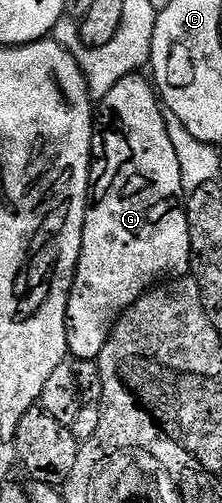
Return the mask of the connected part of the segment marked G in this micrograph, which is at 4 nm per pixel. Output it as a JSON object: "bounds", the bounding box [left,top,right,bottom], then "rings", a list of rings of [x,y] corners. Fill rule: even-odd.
{"bounds":[70,76,192,364],"rings":[[[131,76],[122,79],[114,88],[109,89],[108,96],[110,96],[110,119],[106,122],[106,135],[101,135],[100,146],[106,149],[106,167],[102,170],[96,178],[96,197],[93,199],[92,205],[89,209],[89,218],[86,222],[86,234],[83,240],[82,261],[78,272],[77,290],[72,298],[72,305],[70,307],[70,354],[73,357],[78,357],[77,360],[82,364],[90,364],[101,359],[107,344],[110,343],[110,335],[114,333],[115,325],[119,318],[126,313],[130,307],[136,305],[142,297],[153,290],[155,286],[159,285],[163,280],[174,280],[179,276],[186,276],[192,270],[192,247],[189,241],[178,238],[166,238],[166,234],[162,231],[162,218],[166,218],[170,214],[170,201],[173,198],[178,198],[182,194],[182,174],[184,175],[184,158],[178,150],[174,147],[174,138],[169,134],[170,126],[166,123],[167,111],[164,109],[163,103],[160,101],[160,94],[154,91],[154,86],[146,78],[138,78],[140,76]]]}

